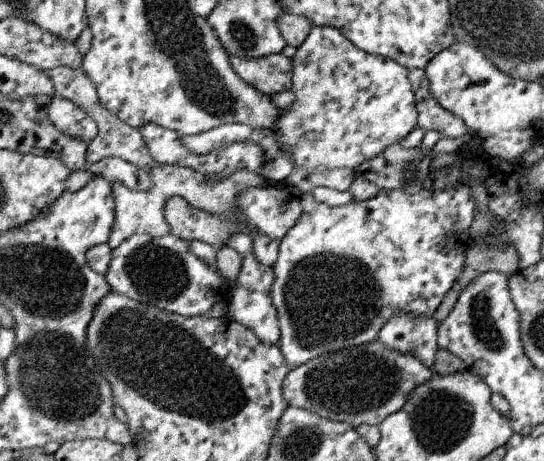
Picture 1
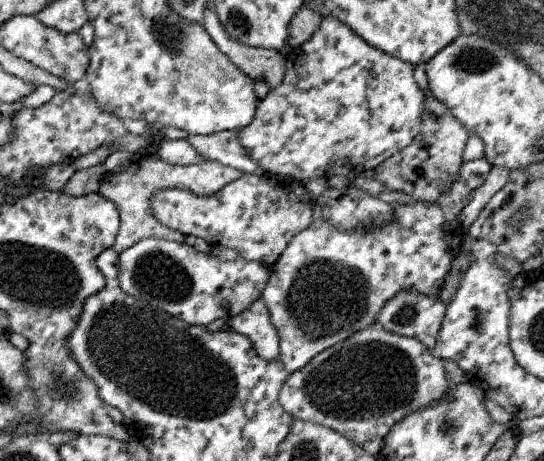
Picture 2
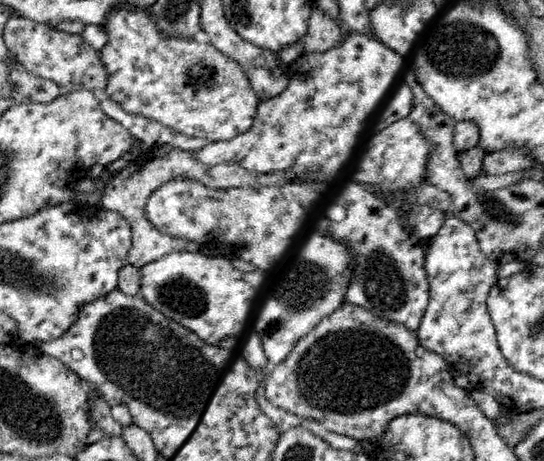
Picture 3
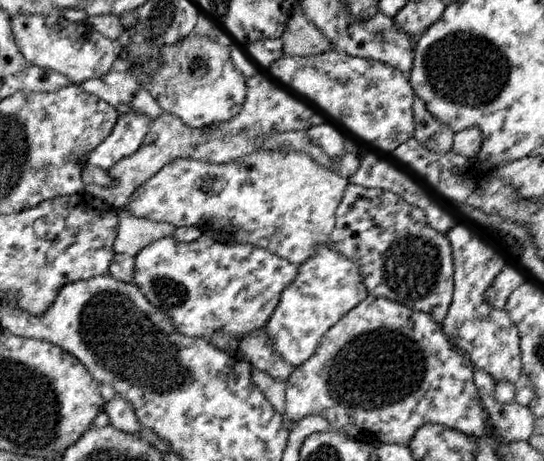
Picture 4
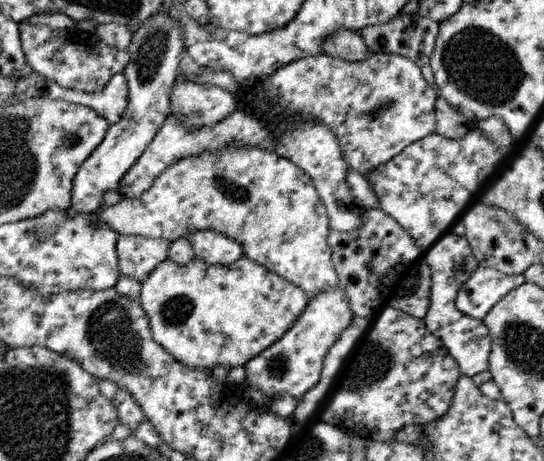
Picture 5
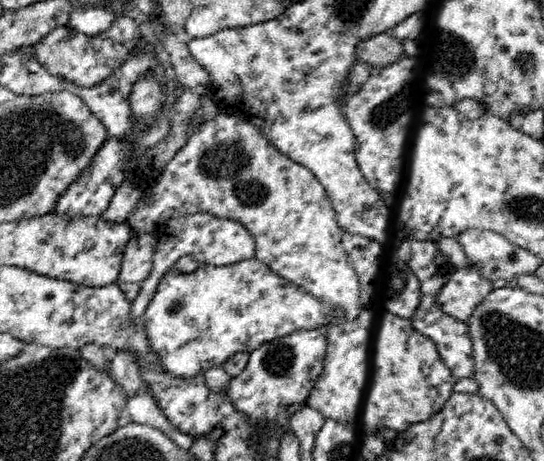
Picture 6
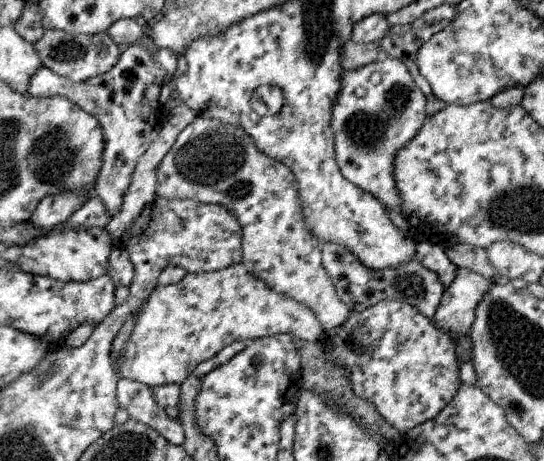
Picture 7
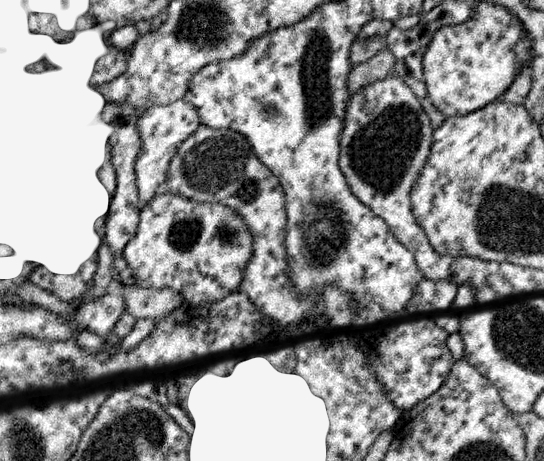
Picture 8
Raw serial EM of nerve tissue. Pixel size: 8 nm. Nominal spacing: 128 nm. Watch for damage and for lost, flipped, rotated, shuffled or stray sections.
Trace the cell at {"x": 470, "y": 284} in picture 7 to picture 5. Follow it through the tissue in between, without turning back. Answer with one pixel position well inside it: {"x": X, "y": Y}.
{"x": 486, "y": 288}

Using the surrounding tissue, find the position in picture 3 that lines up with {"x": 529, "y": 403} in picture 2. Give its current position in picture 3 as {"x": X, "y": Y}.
{"x": 520, "y": 397}

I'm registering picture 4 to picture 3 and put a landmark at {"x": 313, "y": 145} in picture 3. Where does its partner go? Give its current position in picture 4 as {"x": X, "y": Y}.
{"x": 305, "y": 120}

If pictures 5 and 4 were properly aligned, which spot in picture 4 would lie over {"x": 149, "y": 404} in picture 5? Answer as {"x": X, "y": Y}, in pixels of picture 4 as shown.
{"x": 142, "y": 390}

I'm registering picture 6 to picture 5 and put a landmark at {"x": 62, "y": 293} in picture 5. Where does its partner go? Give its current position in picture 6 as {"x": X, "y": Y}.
{"x": 66, "y": 289}

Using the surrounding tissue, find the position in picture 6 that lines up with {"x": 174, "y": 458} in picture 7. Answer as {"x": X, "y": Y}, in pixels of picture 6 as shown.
{"x": 191, "y": 460}

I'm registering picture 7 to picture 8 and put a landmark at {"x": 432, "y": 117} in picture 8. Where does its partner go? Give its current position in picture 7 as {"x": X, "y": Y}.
{"x": 430, "y": 106}

